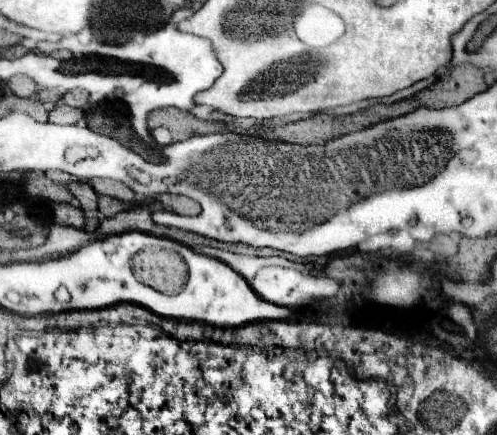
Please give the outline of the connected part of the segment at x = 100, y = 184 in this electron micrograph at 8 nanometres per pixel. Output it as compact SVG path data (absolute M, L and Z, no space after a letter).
M91 179L89 183L99 195L109 195L109 197L115 197L119 201L133 201L135 199L135 193L127 185L123 185L121 181L115 181L115 179Z

